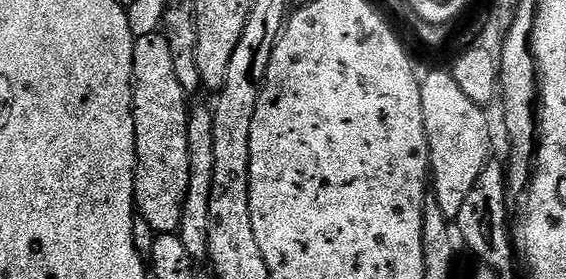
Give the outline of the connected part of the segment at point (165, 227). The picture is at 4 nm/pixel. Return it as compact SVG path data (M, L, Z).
M158 31L151 35L143 35L136 38L133 42L133 118L135 119L135 143L137 144L137 170L135 171L135 187L133 188L133 200L135 209L141 214L143 219L147 221L158 233L177 233L181 227L181 212L183 211L183 203L187 195L187 183L191 175L191 159L189 158L189 148L187 147L187 127L189 126L189 109L187 108L187 94L183 91L183 87L179 87L179 79L175 79L175 63L173 62L173 52L169 46L169 40L166 39L164 32Z

